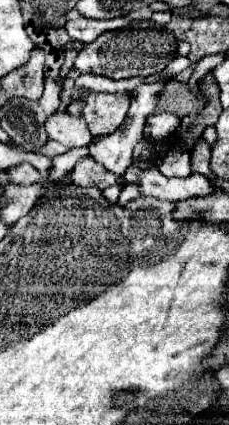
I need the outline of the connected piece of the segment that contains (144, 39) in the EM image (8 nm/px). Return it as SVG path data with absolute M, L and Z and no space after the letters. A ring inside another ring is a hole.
M144 20L144 22L136 22L136 28L122 28L122 30L110 30L100 34L94 42L86 44L78 52L74 68L80 74L98 74L98 76L108 76L112 80L150 76L168 66L170 54L172 58L176 56L176 44L178 42L170 30L150 20Z

